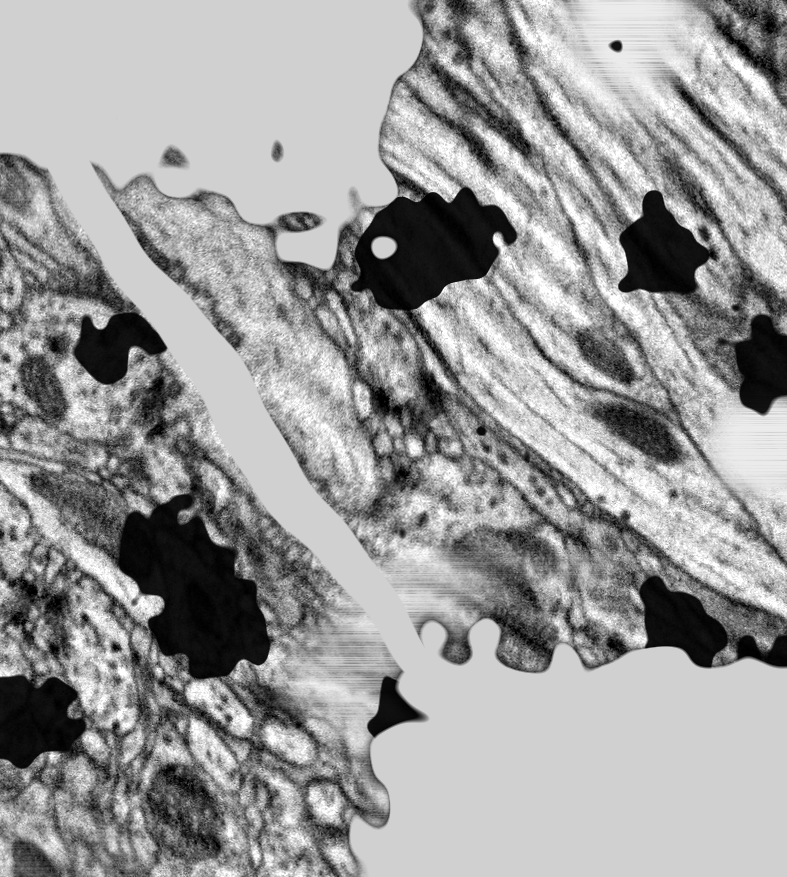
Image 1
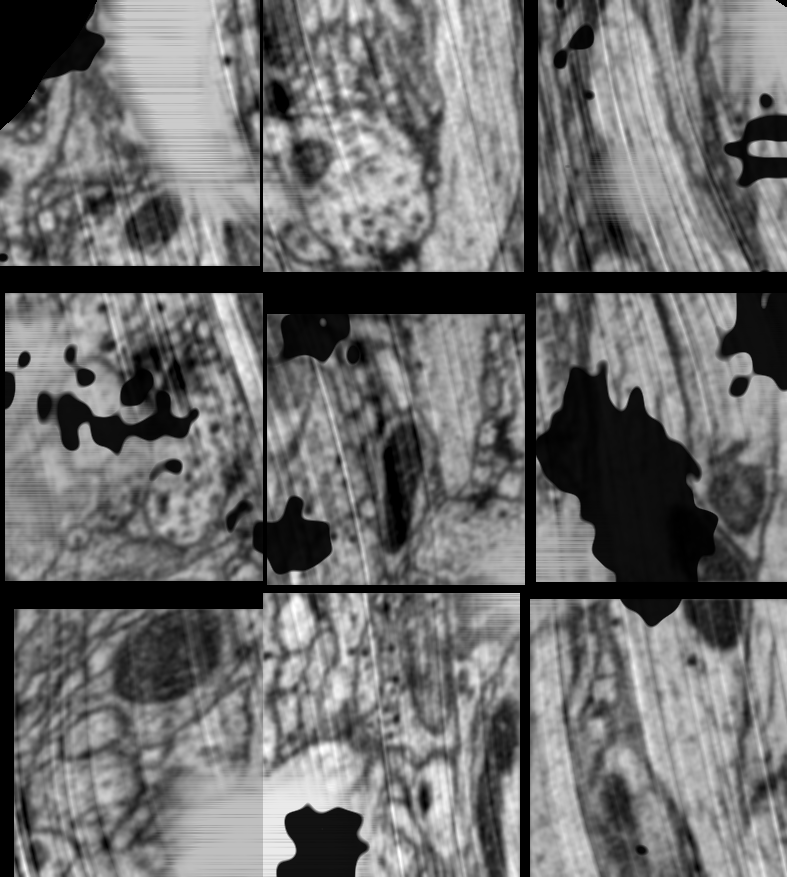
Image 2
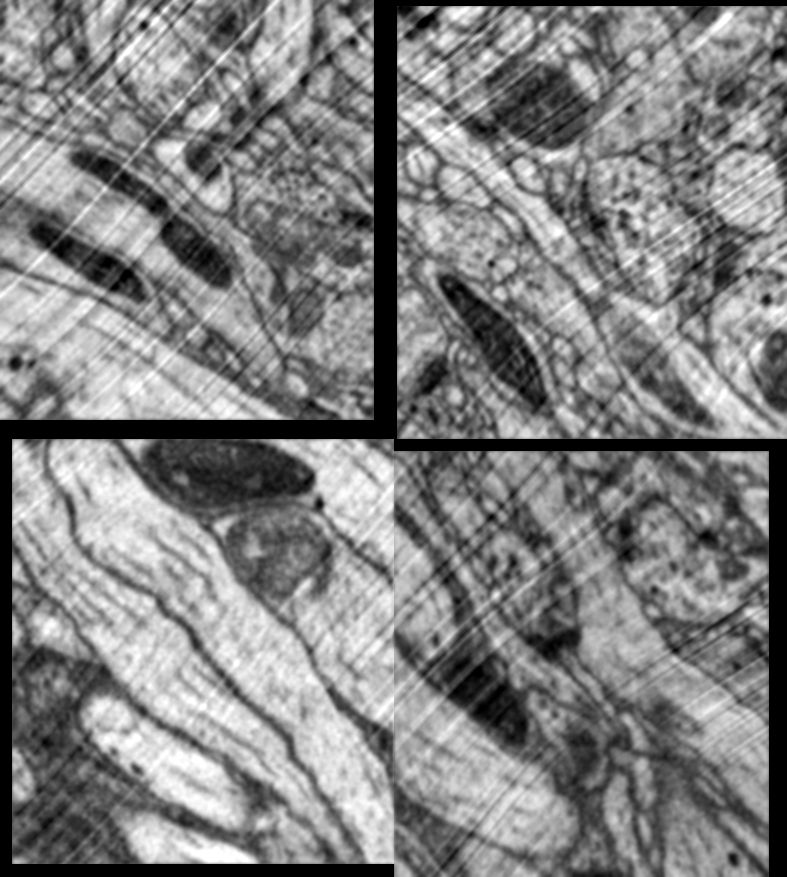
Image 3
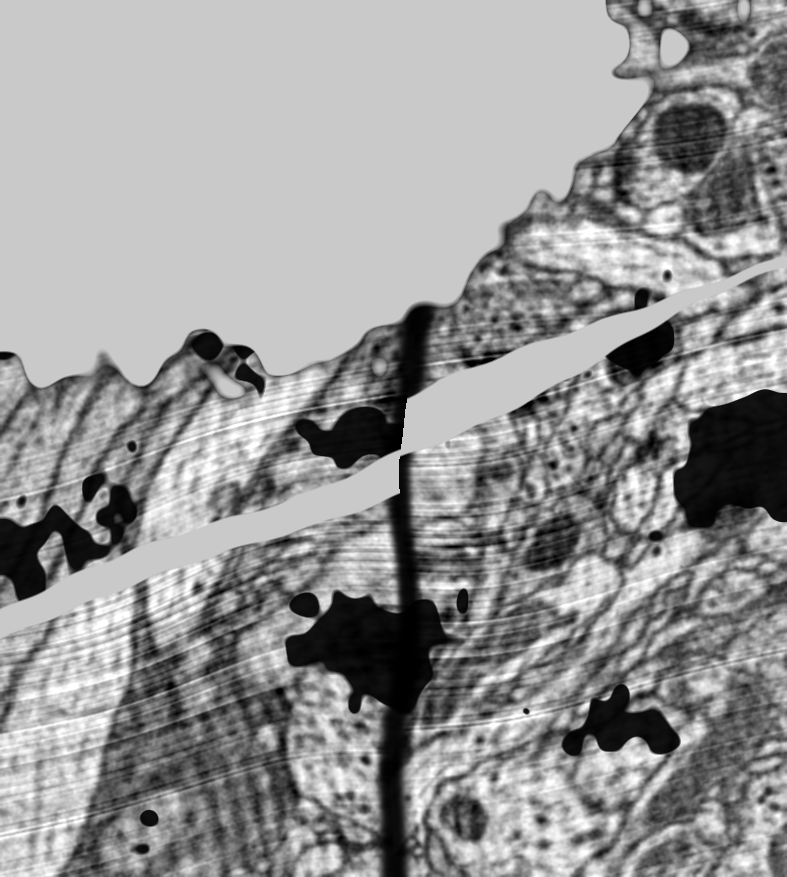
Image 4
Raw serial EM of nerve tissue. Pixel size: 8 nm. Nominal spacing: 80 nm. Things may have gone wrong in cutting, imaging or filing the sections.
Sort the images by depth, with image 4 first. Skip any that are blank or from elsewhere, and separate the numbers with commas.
4, 1, 2, 3

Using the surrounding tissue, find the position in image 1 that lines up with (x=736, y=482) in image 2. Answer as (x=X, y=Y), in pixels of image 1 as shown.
(x=591, y=341)

